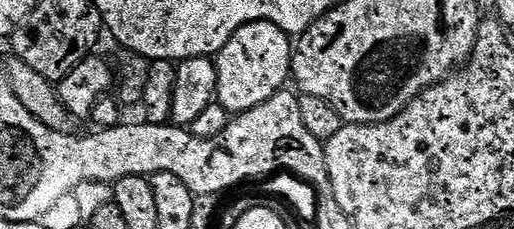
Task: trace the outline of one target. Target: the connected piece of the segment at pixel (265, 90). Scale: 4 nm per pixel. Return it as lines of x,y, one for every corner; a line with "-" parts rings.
263,19
245,23
236,29
236,33
216,56
216,102
226,112
239,113
268,101
277,91
283,90
291,78
291,54
291,40
283,35
276,24

